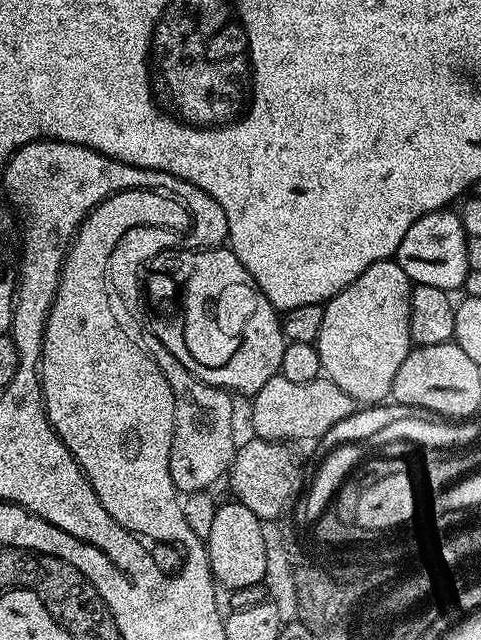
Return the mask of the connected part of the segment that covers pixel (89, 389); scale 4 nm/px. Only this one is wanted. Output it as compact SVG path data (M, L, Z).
M140 184L131 190L121 190L119 194L111 194L102 203L90 211L85 218L70 249L66 251L66 259L62 265L62 275L56 288L54 303L44 328L42 341L42 361L40 377L42 379L42 404L46 408L46 418L50 427L58 434L68 448L68 452L78 462L78 467L90 481L96 492L104 512L116 524L142 540L150 542L167 542L182 552L182 585L193 587L194 570L203 569L207 561L206 544L203 539L188 528L188 520L184 520L179 491L174 488L170 475L170 453L174 439L174 421L176 420L176 404L172 384L160 372L156 360L152 360L150 348L134 348L126 340L118 336L110 336L110 316L106 314L104 300L100 294L100 286L104 280L102 268L110 250L116 248L116 240L124 230L136 224L146 224L146 236L156 232L154 255L164 254L168 250L200 250L198 242L194 242L194 226L198 226L194 212L179 189L169 185L156 187L153 184Z

